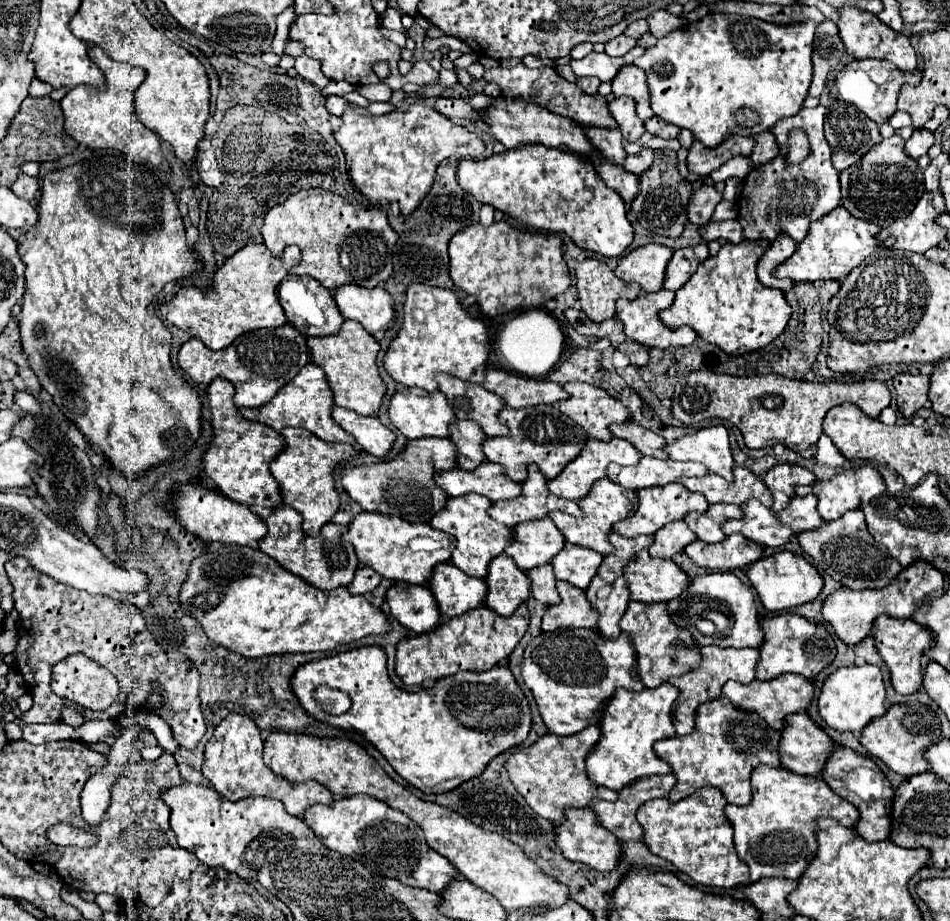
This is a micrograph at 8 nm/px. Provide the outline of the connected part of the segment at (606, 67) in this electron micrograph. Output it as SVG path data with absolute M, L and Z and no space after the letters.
M635 46L627 56L623 56L623 58L611 58L611 56L607 56L605 52L603 54L597 54L597 52L591 52L591 54L587 54L585 58L581 58L581 60L571 60L569 62L569 66L571 66L571 70L575 72L575 76L597 76L601 82L611 82L615 76L617 76L617 72L619 72L619 68L623 66L623 64L627 64L627 62L633 62L637 56L641 56L645 52L645 48L641 48L641 46Z

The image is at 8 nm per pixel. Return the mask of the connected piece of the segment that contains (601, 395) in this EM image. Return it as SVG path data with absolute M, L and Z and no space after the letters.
M567 382L563 388L571 394L571 398L559 402L561 412L583 426L591 438L609 442L613 438L609 426L623 424L631 418L627 408L601 388L585 382Z

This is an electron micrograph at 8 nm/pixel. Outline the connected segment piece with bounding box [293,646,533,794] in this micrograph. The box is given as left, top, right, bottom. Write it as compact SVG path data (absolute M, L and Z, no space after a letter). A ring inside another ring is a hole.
M363 646L299 666L293 692L317 720L365 734L405 782L427 794L449 792L481 776L495 756L525 742L533 724L529 702L527 698L523 702L523 690L507 666L479 674L457 672L429 690L403 692L389 680L387 656L379 646ZM321 684L347 692L353 700L349 712L341 716L325 712L313 696Z

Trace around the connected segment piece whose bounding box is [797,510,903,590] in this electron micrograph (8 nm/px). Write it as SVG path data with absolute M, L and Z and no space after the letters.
M847 512L843 520L825 522L823 528L801 532L799 544L807 556L813 558L813 564L819 572L829 574L833 580L841 582L843 586L849 586L851 590L879 590L889 586L899 572L903 570L901 564L889 554L889 550L883 544L877 544L873 536L867 532L865 516L863 512Z

